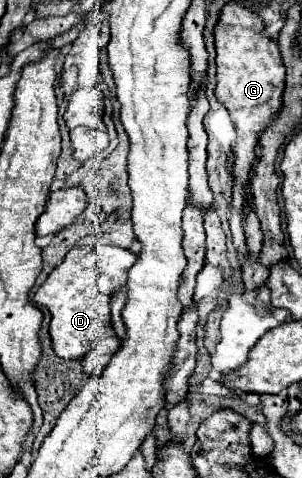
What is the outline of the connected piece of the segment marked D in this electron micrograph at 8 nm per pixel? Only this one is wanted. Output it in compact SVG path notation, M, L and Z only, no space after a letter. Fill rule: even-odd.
M74 247L68 251L66 259L48 275L44 285L36 291L34 301L38 305L44 305L52 315L50 339L52 339L54 353L58 357L82 359L88 353L88 349L92 351L96 347L103 350L103 344L104 347L106 345L107 354L114 354L114 351L118 349L118 335L116 335L112 321L110 321L110 297L126 285L128 269L134 263L136 263L136 255L128 249L122 249L122 247Z

